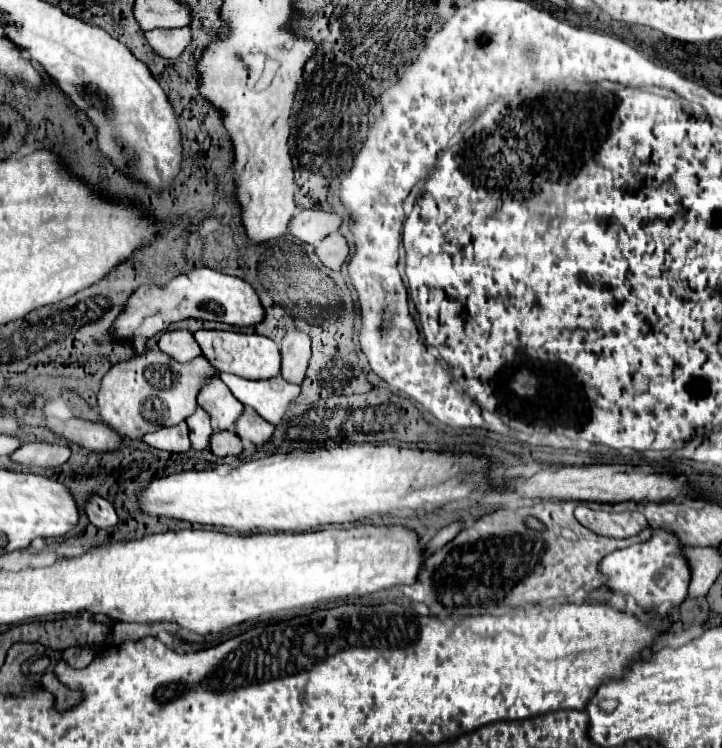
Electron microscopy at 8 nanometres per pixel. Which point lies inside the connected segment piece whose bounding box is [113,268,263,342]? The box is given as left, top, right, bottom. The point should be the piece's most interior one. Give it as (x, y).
(205, 294)

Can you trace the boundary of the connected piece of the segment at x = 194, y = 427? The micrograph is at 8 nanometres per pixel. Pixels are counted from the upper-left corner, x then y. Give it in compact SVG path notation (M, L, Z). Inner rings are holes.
M197 406L197 410L193 412L193 416L189 416L185 422L189 426L191 448L195 448L195 450L207 448L209 446L209 436L213 434L211 422L209 422L209 414L201 406Z

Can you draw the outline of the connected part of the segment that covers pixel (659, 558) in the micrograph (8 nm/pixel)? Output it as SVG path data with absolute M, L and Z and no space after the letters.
M667 530L653 532L653 538L629 548L611 552L599 564L599 572L605 576L605 586L613 594L621 594L625 600L631 596L637 600L637 606L645 612L657 612L663 602L669 602L673 608L679 608L687 598L689 586L689 566L681 556L681 546L673 534Z

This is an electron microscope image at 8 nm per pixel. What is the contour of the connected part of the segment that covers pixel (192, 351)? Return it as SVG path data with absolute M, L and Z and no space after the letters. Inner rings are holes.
M189 330L165 332L159 338L159 348L161 352L165 352L167 356L173 356L173 360L179 360L179 362L189 362L201 356L201 348Z

